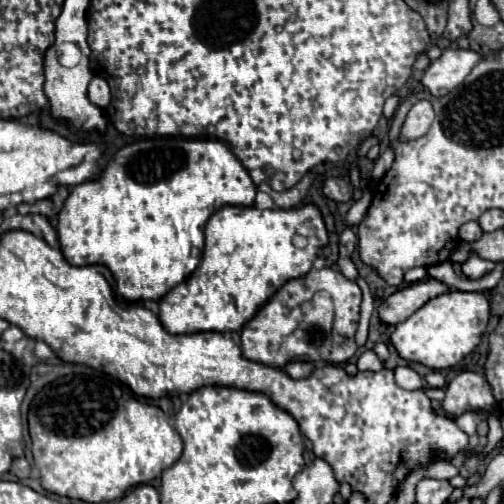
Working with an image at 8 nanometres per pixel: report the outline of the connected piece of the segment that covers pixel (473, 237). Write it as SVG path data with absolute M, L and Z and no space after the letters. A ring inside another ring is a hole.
M466 222L466 224L460 226L460 232L458 232L460 240L464 240L464 242L476 242L482 234L484 234L484 232L482 232L482 228L478 226L478 222Z

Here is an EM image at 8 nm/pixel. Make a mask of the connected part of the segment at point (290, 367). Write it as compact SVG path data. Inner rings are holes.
M290 362L290 364L286 364L286 366L284 366L284 372L286 372L290 378L298 380L298 378L310 376L312 368L314 368L314 366L312 366L312 362Z

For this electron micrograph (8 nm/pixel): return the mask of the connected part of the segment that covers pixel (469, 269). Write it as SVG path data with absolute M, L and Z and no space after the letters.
M472 254L472 256L466 260L466 264L462 266L462 270L464 270L466 278L470 278L470 280L478 280L478 278L482 278L484 274L492 272L494 266L496 266L494 262L490 262L490 260L482 260L480 256Z

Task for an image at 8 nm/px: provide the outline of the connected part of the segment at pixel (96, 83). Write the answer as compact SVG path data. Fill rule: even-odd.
M96 76L90 86L88 86L88 98L92 100L92 104L100 106L100 108L106 108L110 104L110 88L108 88L108 82L100 76Z

